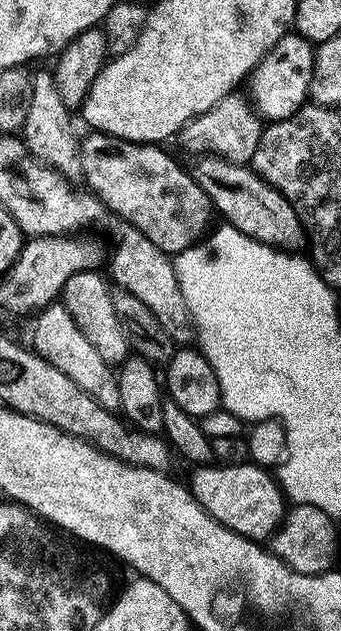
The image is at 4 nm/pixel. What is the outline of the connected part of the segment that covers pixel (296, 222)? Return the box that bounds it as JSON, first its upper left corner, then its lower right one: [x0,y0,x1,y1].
[190,156,309,255]

